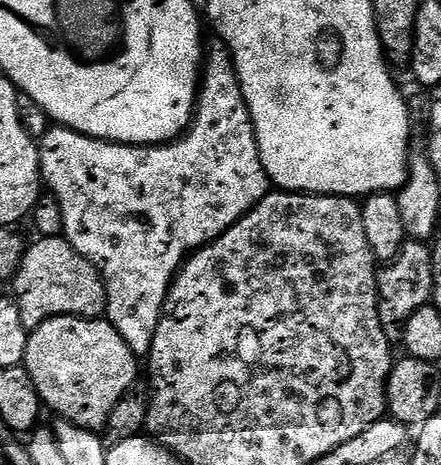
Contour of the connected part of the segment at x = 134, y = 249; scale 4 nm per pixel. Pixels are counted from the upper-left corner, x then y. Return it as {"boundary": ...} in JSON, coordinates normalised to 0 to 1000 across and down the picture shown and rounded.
{"boundary":[[[497,80],[485,82],[485,92],[469,101],[469,116],[460,127],[460,176],[451,187],[451,211],[442,232],[438,262],[431,265],[426,282],[417,290],[404,290],[399,299],[379,308],[354,312],[304,312],[297,308],[249,308],[245,299],[209,299],[204,290],[190,290],[166,282],[156,273],[136,269],[113,271],[111,282],[88,303],[93,327],[93,383],[100,400],[134,432],[134,449],[143,449],[143,484],[147,486],[143,510],[177,544],[206,570],[238,606],[243,630],[243,656],[238,677],[249,699],[288,733],[304,763],[313,768],[336,766],[347,751],[351,733],[351,708],[365,688],[365,673],[374,667],[374,641],[383,637],[383,622],[392,615],[392,602],[401,598],[422,557],[440,540],[465,531],[497,512],[524,484],[533,484],[562,462],[569,447],[587,441],[601,422],[612,417],[615,396],[605,372],[596,363],[596,346],[587,338],[587,312],[574,275],[574,254],[560,234],[560,217],[551,209],[546,176],[537,163],[537,151],[528,138],[528,118],[519,112],[519,99]]]}

